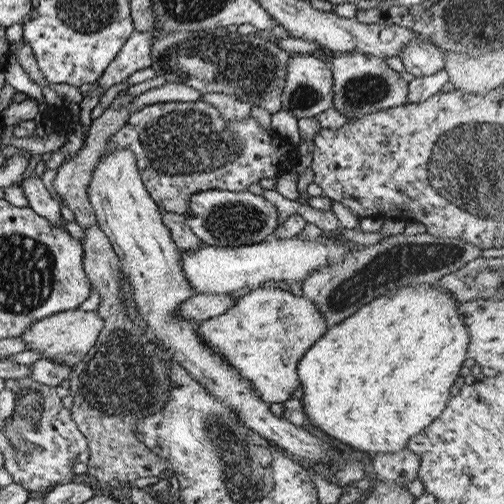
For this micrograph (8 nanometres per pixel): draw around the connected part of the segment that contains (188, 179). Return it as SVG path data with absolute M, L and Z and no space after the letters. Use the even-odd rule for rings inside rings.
M198 99L194 102L159 102L130 113L127 124L110 135L103 156L114 150L132 150L136 167L148 195L165 212L186 215L190 198L206 190L246 191L260 179L272 179L279 174L292 171L299 151L291 142L277 134L272 128L263 128L251 116L246 120L224 120L215 106Z

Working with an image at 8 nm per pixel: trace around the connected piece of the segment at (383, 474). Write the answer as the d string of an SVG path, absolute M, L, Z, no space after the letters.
M407 447L393 454L377 454L372 460L377 481L406 485L417 478L420 458Z

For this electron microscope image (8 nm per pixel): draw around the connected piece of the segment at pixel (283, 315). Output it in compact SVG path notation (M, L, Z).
M258 287L238 299L238 303L221 316L200 321L198 335L204 343L254 383L254 389L268 404L286 402L300 388L298 362L306 351L328 330L326 319L312 300L294 296L280 288Z

